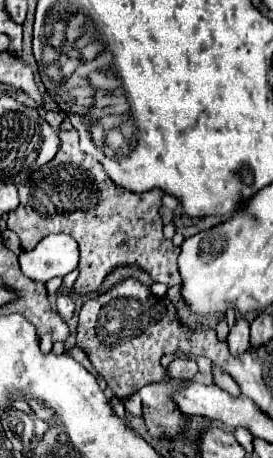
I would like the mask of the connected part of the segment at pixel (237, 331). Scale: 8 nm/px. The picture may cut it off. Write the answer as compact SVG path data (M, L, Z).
M240 318L228 334L228 348L232 356L242 356L250 348L250 324L246 318Z

